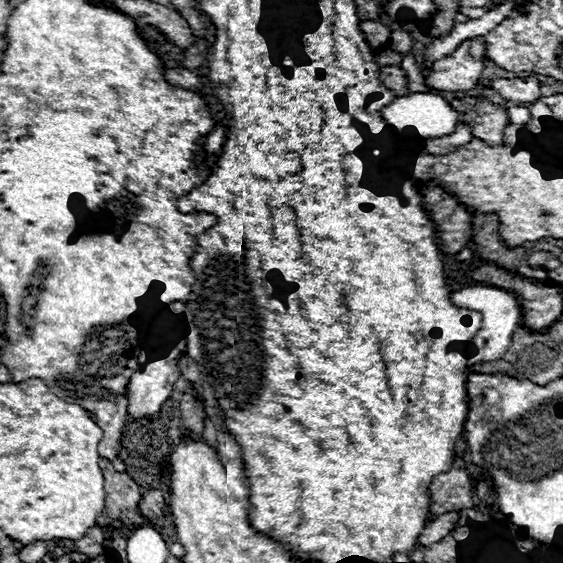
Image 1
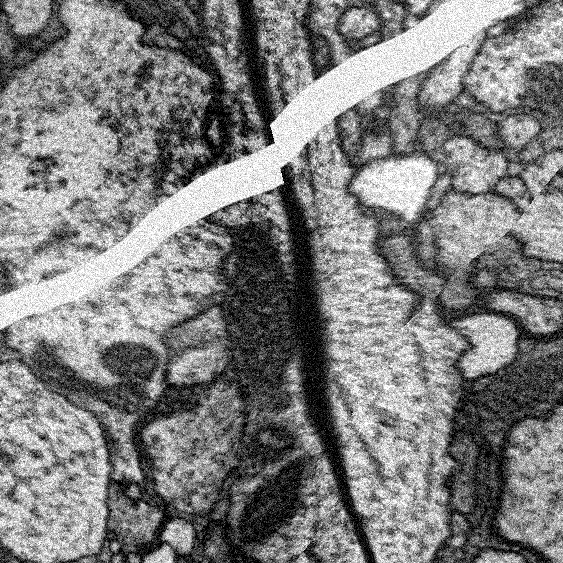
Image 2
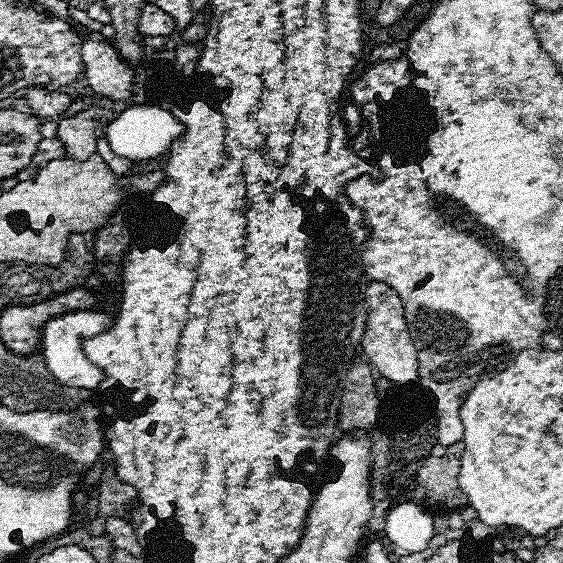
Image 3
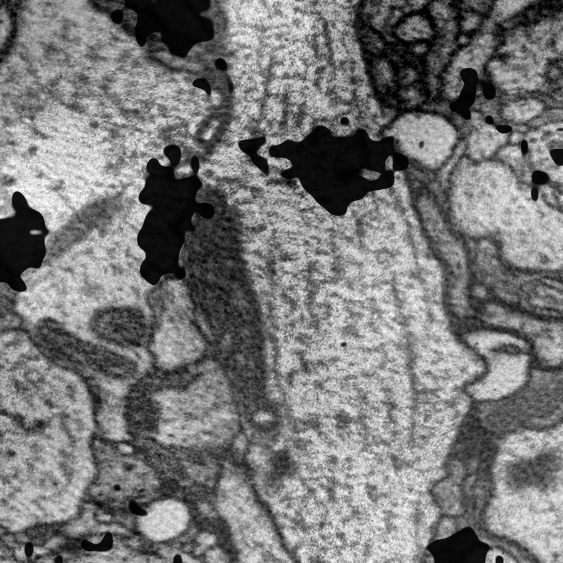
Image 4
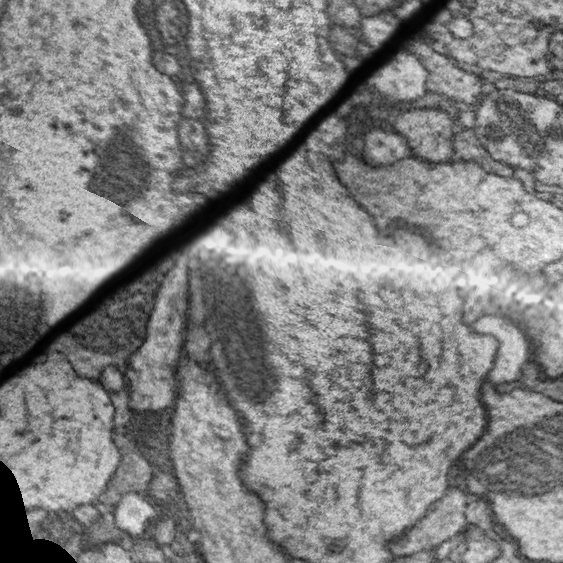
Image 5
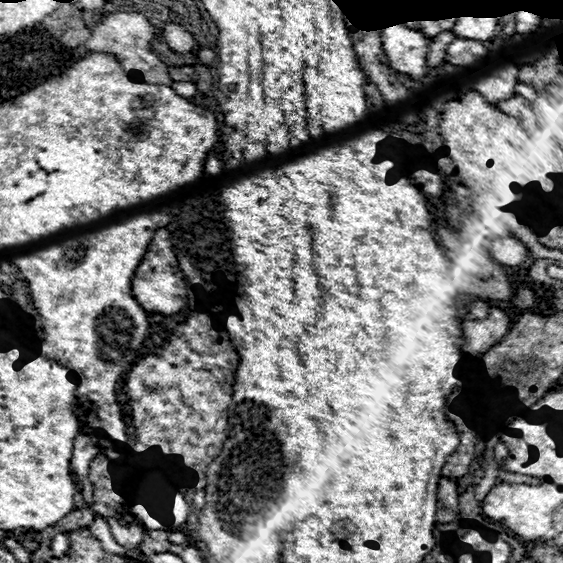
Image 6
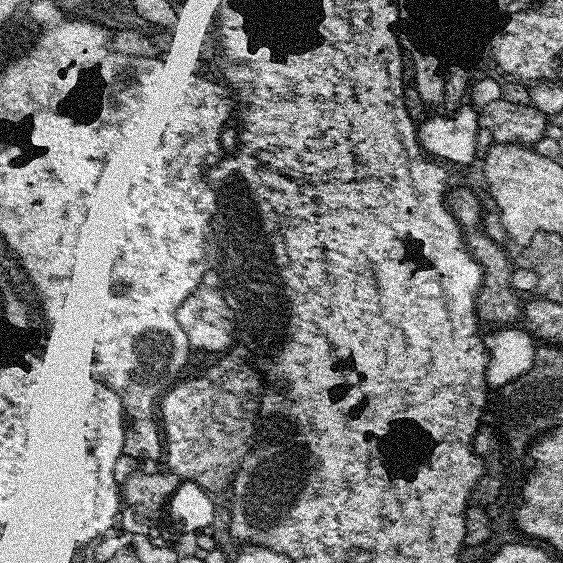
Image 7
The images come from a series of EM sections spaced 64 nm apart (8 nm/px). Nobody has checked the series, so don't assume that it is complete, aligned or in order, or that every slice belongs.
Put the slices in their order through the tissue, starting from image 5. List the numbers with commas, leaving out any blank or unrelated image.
5, 1, 3, 4, 2, 7, 6

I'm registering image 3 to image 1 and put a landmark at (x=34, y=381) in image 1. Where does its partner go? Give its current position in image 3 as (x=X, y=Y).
(x=524, y=355)

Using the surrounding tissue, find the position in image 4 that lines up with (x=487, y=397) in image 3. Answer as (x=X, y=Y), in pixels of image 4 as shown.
(x=66, y=386)

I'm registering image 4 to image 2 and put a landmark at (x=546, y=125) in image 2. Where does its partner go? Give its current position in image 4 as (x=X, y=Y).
(x=558, y=104)

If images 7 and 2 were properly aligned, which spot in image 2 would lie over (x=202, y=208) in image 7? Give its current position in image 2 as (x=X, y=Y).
(x=215, y=248)

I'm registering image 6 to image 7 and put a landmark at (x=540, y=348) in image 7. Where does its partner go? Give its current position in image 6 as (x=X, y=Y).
(x=523, y=324)

